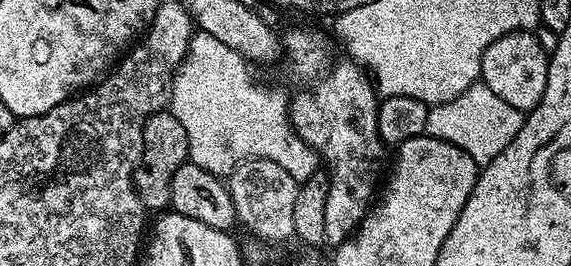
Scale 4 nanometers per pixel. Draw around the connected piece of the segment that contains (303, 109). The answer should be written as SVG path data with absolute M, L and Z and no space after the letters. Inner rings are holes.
M294 28L281 37L280 44L299 82L307 84L303 92L293 93L290 125L302 141L318 153L319 161L329 175L324 241L327 245L337 246L358 231L372 207L380 188L378 175L382 172L384 145L378 133L380 97L371 77L362 65L349 59L342 58L339 64L334 64L331 37L327 36L310 28Z

